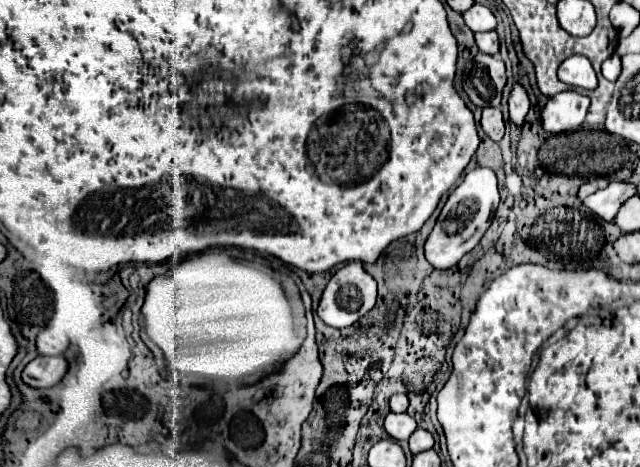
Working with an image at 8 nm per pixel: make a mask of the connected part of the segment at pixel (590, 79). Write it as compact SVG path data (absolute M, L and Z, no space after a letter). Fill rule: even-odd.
M584 56L566 58L558 68L558 78L568 86L576 86L576 88L594 90L598 86L596 72L592 70L590 60L586 60Z

